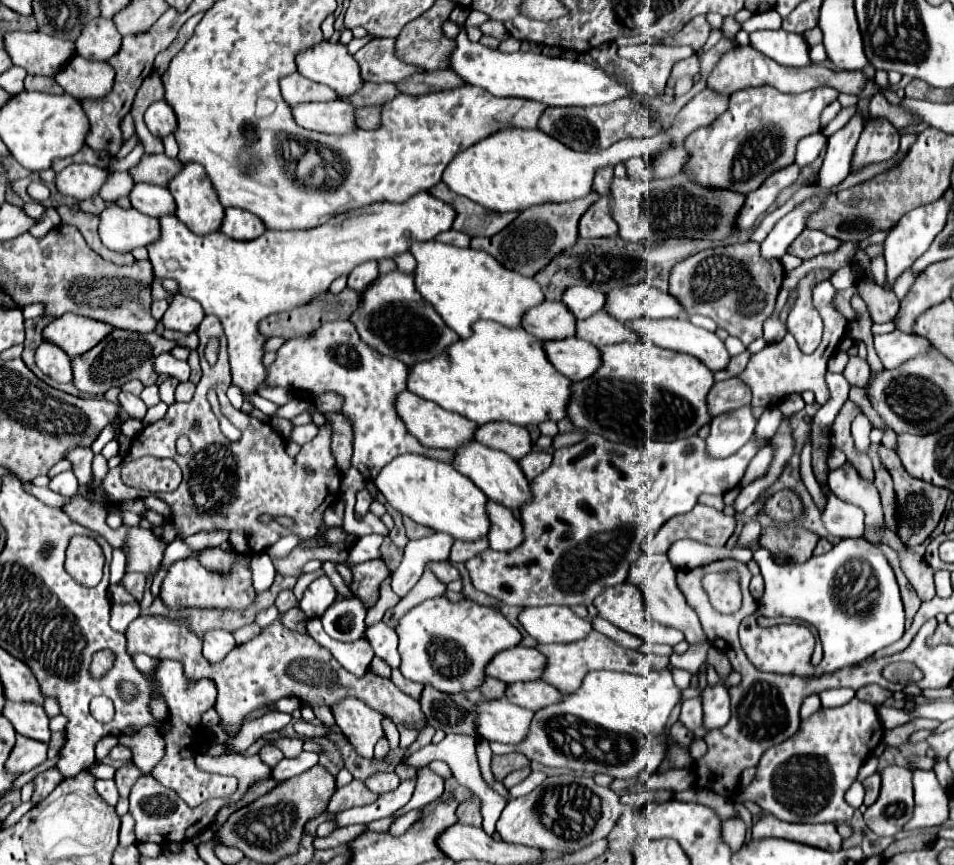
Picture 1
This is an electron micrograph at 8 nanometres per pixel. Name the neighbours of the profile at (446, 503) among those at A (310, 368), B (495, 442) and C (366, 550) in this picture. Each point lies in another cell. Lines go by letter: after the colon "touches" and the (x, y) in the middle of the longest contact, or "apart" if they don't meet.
A: touches (416, 454)
B: apart
C: apart

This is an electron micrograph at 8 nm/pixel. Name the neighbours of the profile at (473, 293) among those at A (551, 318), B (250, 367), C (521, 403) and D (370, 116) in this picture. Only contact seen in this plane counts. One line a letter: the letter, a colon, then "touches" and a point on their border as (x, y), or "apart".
A: touches (529, 310)
B: touches (420, 242)
C: touches (489, 321)
D: apart

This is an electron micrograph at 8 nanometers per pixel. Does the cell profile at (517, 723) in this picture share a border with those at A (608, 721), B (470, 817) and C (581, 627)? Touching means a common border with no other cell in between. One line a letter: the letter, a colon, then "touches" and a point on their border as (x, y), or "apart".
A: touches (522, 741)
B: apart
C: apart

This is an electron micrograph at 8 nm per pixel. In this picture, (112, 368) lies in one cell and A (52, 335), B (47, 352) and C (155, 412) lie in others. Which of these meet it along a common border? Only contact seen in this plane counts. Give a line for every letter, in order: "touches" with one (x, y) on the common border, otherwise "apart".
A: touches (93, 346)
B: touches (71, 369)
C: apart

